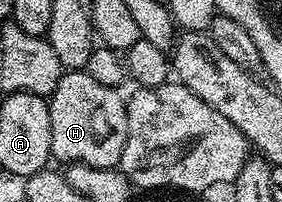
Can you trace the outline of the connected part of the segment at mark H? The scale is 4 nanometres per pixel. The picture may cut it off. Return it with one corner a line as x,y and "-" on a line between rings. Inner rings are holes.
84,71
62,72
55,91
50,93
51,151
62,163
87,164
95,168
120,166
123,147
127,143
126,98
111,87
91,79

